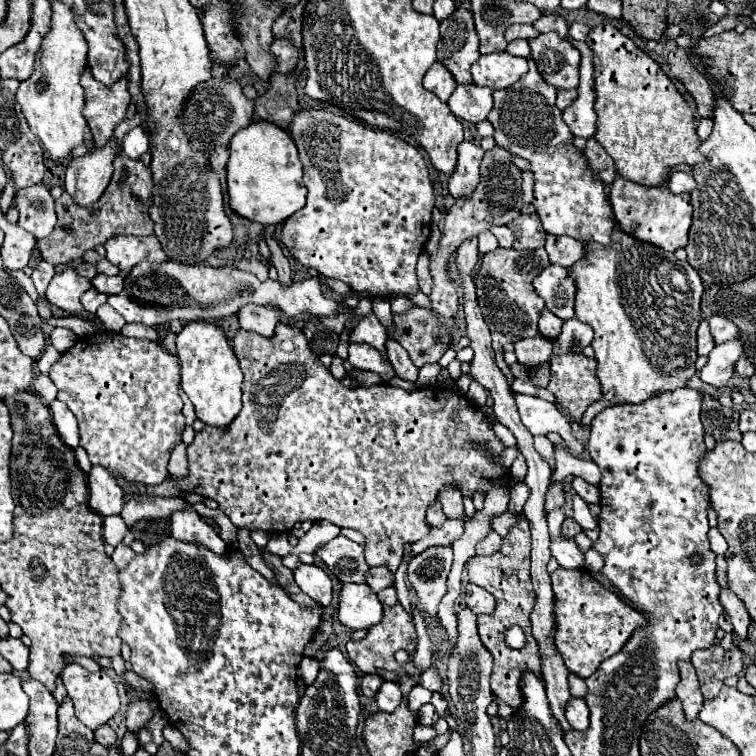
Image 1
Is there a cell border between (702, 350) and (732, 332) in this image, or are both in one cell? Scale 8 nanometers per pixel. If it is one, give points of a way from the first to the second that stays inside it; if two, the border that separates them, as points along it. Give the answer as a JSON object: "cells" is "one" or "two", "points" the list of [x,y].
{"cells":"two","points":[[706,318],[710,326],[710,333],[712,334],[714,343],[716,345]]}

